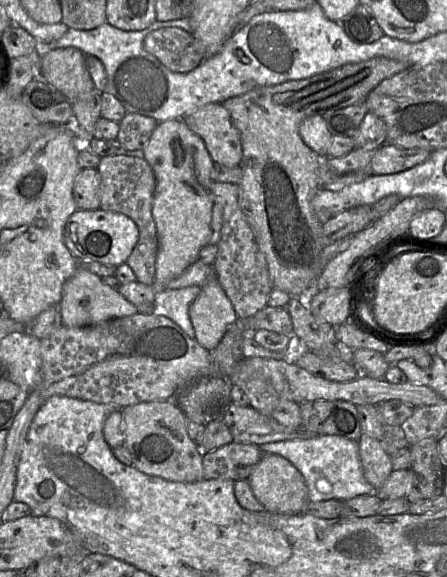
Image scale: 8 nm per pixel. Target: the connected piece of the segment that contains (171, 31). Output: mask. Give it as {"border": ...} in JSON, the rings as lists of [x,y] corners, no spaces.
{"border":[[[163,27],[147,34],[144,48],[154,55],[169,70],[187,73],[202,62],[190,32],[178,27]]]}

